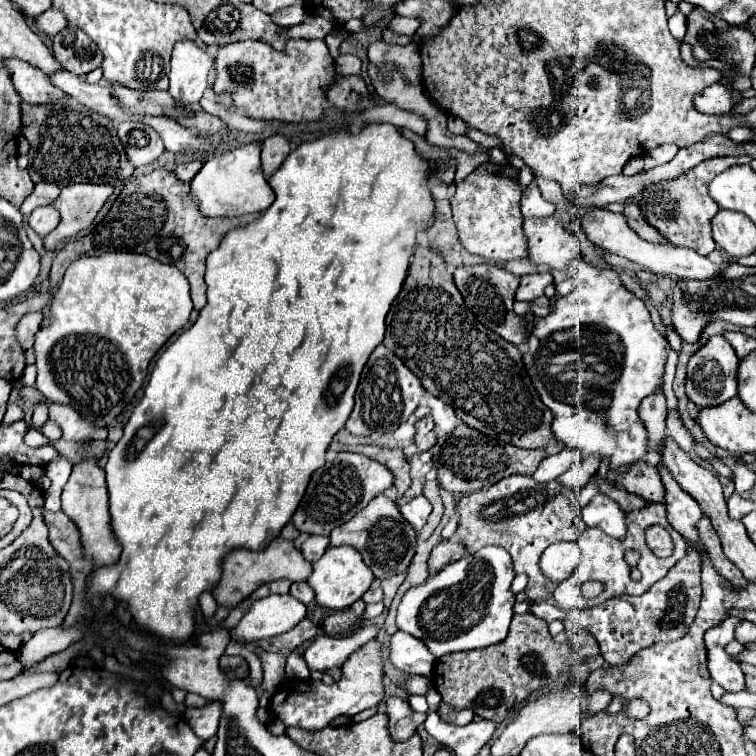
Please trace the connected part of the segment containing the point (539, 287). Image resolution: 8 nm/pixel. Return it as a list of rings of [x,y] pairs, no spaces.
[[[540,273],[540,275],[524,275],[520,279],[520,287],[516,291],[518,301],[534,301],[534,297],[542,297],[544,289],[552,285],[552,275],[550,273]]]

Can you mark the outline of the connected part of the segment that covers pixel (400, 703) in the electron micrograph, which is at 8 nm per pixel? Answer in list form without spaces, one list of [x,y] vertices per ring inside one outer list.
[[[388,697],[384,703],[386,703],[386,715],[388,715],[388,731],[392,741],[396,743],[410,739],[416,733],[418,725],[422,725],[426,719],[424,713],[412,711],[408,701],[400,697]]]

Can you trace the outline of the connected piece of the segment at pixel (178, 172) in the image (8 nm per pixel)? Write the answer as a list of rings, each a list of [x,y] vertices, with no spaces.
[[[194,159],[194,161],[184,161],[184,163],[178,163],[176,169],[174,169],[174,175],[184,181],[184,183],[190,183],[192,177],[200,171],[202,167],[202,161],[200,159]]]

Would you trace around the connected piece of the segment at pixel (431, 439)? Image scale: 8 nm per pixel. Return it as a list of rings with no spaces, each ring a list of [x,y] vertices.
[[[430,415],[418,419],[416,423],[416,437],[414,437],[414,443],[420,451],[426,451],[430,449],[434,443],[436,443],[436,429],[434,429],[434,419]]]

